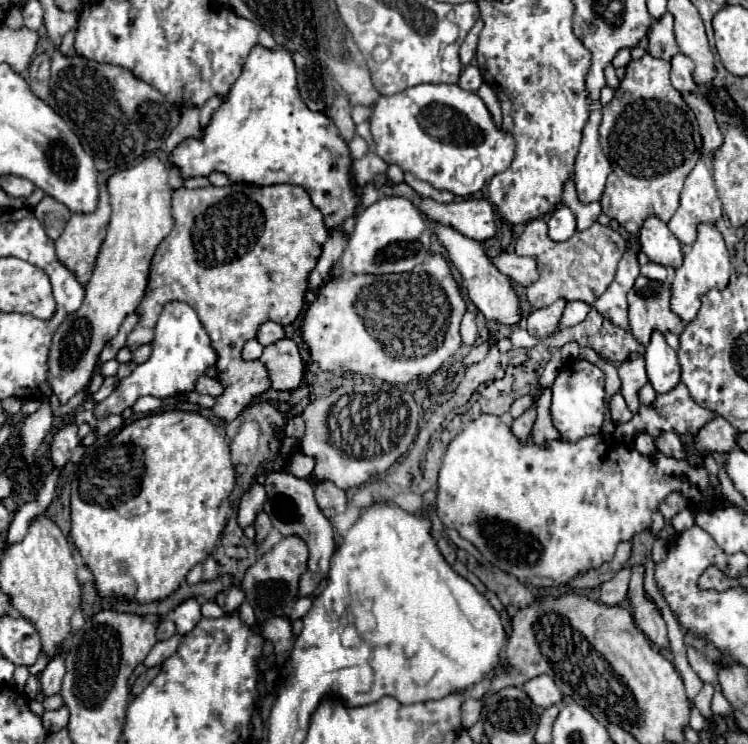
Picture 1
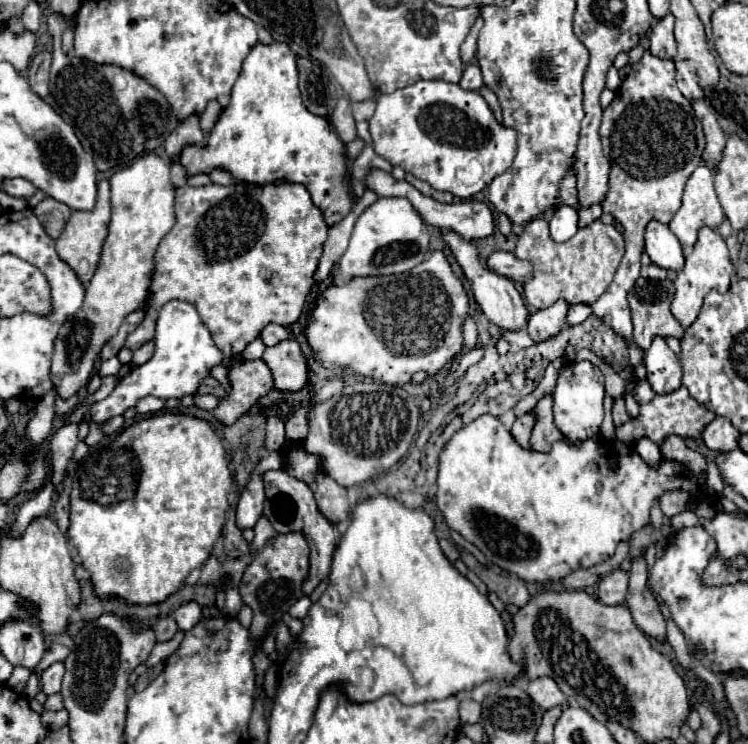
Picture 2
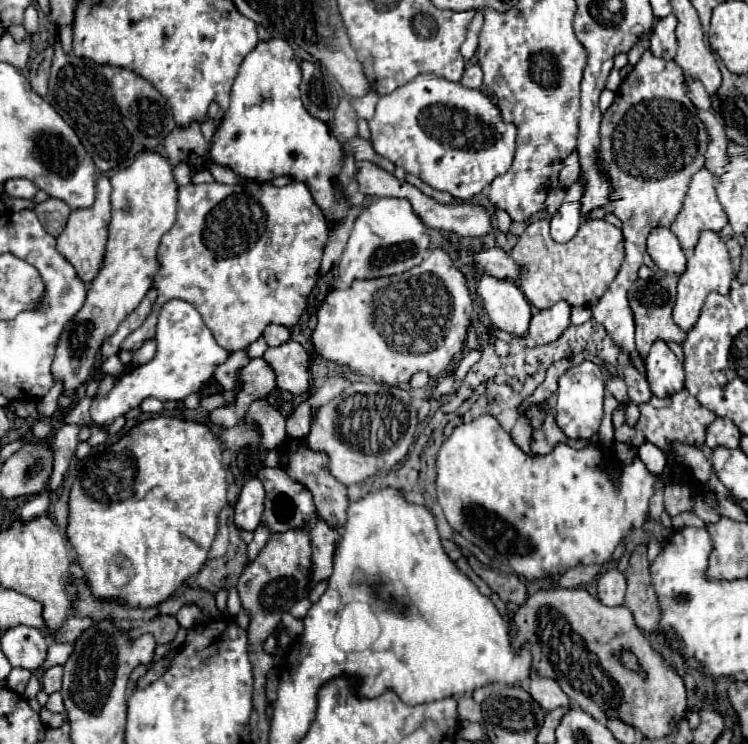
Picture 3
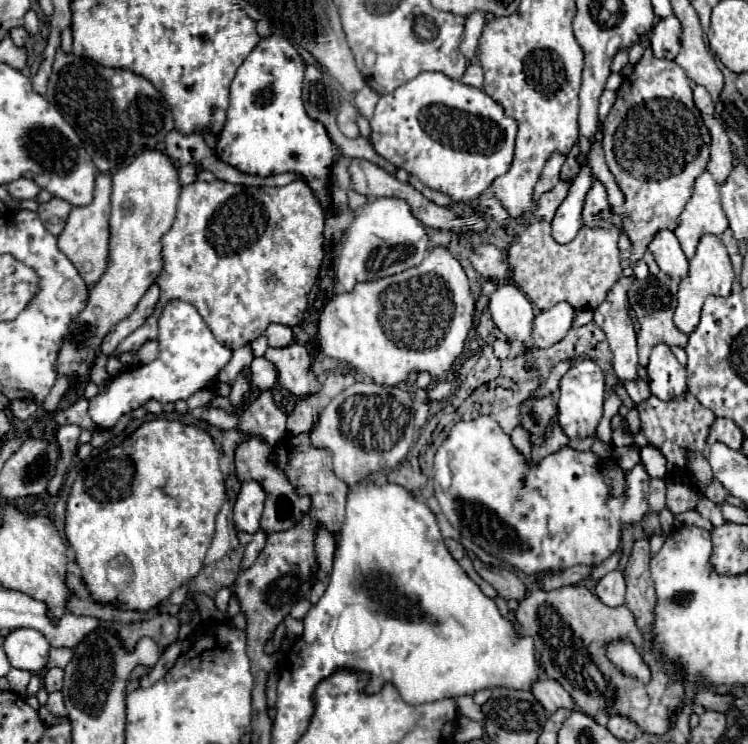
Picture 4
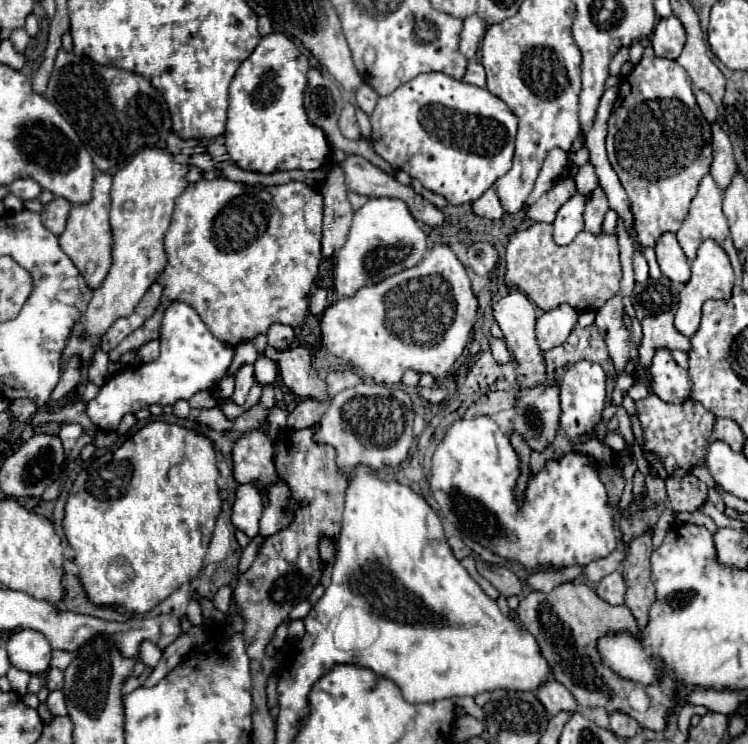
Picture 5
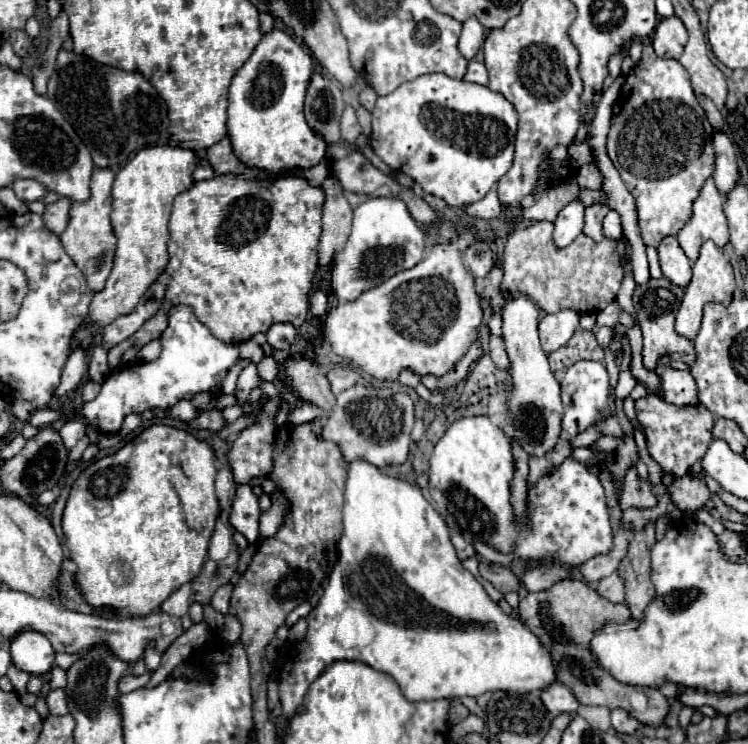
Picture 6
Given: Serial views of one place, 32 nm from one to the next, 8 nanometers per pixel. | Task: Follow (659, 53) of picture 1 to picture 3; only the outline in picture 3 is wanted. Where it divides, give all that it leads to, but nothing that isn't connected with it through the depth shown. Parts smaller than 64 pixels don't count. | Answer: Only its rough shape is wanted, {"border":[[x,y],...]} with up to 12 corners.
{"border":[[676,16],[660,18],[650,34],[650,50],[674,60]]}

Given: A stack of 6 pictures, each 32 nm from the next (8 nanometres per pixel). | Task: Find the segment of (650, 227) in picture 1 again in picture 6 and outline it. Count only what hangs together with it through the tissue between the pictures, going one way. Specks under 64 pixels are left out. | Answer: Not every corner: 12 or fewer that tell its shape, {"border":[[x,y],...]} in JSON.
{"border":[[676,236],[660,242],[658,258],[670,282],[692,278],[690,260]]}

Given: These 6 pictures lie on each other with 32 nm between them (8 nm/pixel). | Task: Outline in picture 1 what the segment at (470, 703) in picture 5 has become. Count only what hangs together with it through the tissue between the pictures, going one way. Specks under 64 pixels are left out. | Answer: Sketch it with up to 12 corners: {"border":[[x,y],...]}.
{"border":[[466,698],[462,704],[462,726],[470,728],[480,716],[480,702]]}

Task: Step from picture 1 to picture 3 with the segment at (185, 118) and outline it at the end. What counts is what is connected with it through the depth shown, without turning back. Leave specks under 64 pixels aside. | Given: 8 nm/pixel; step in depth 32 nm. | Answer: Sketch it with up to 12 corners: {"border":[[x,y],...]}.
{"border":[[198,122],[178,126],[164,146],[172,166],[188,152],[204,154],[208,144]]}

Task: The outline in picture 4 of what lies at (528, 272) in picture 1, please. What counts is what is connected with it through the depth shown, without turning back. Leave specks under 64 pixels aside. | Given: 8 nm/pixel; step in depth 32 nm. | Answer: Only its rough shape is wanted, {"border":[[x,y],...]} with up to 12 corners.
{"border":[[490,244],[474,248],[470,262],[482,278],[512,276],[506,254]]}

